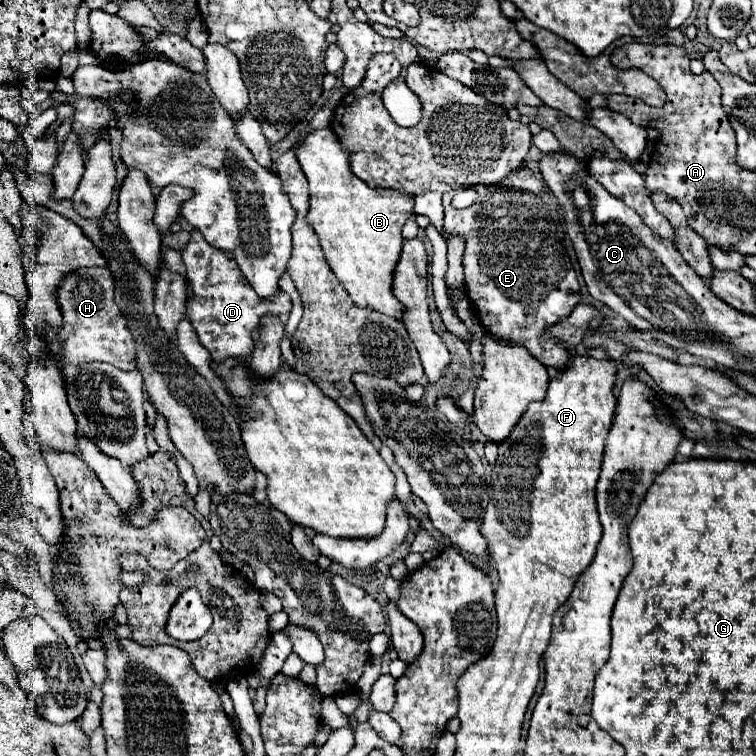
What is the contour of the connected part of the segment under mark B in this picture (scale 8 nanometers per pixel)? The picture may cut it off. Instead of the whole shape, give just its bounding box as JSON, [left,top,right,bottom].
[296,128,414,320]

